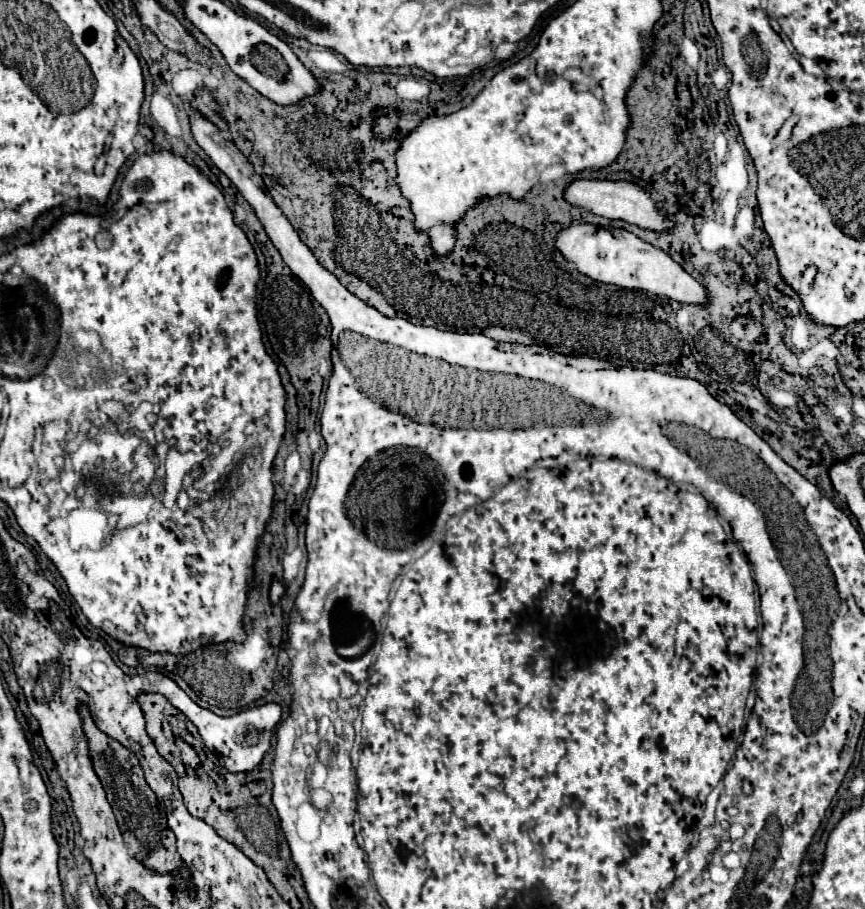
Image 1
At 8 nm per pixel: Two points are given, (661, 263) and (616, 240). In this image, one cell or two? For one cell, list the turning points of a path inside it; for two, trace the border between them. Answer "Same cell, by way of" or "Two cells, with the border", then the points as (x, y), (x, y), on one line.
Same cell, by way of (624, 248)

